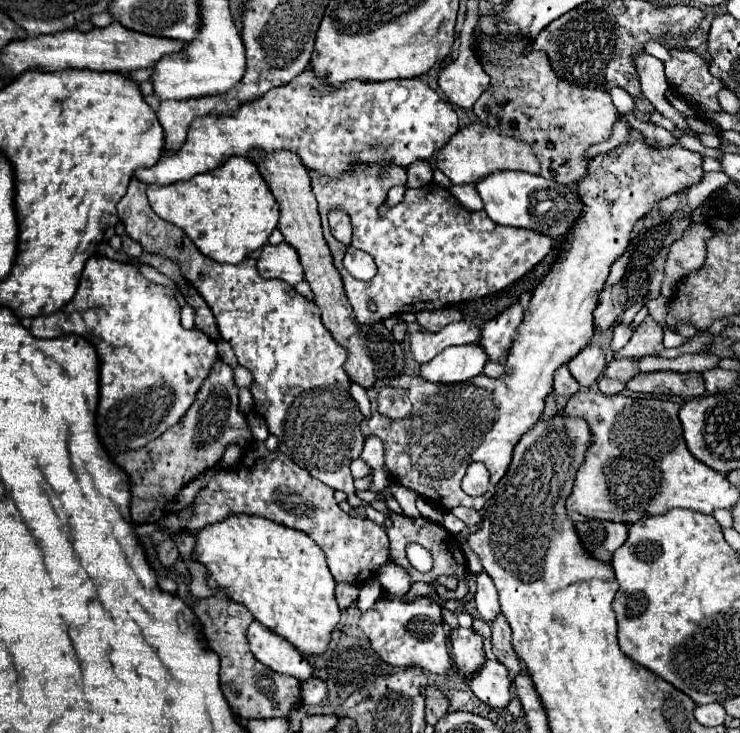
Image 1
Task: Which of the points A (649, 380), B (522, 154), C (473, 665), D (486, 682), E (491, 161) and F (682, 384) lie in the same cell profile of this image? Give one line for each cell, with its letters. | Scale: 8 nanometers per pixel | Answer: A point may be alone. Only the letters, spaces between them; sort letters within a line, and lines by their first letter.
A F
B E
C
D

